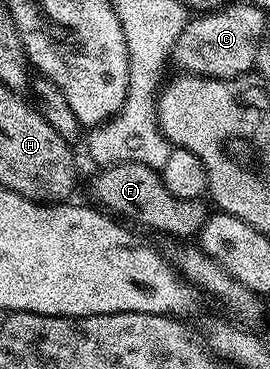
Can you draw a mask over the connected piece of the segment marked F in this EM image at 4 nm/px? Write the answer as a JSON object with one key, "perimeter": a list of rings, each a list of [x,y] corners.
{"perimeter":[[[123,162],[102,167],[98,172],[101,173],[93,184],[93,196],[98,200],[96,203],[106,213],[122,221],[129,222],[132,216],[137,216],[138,222],[143,227],[154,228],[157,232],[166,232],[169,236],[181,236],[177,238],[196,237],[205,225],[206,201],[175,198],[171,190],[167,190],[167,186],[161,180],[161,173],[156,168],[139,162]]]}

